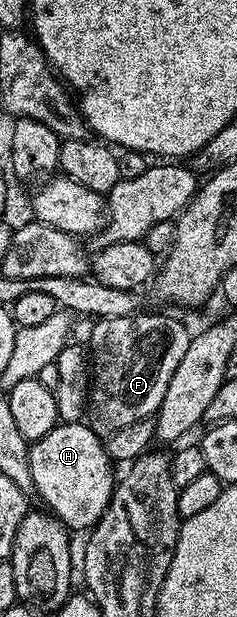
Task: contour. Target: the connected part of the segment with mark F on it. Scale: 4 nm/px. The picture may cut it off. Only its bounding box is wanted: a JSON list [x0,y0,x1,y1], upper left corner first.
[85,314,192,434]

